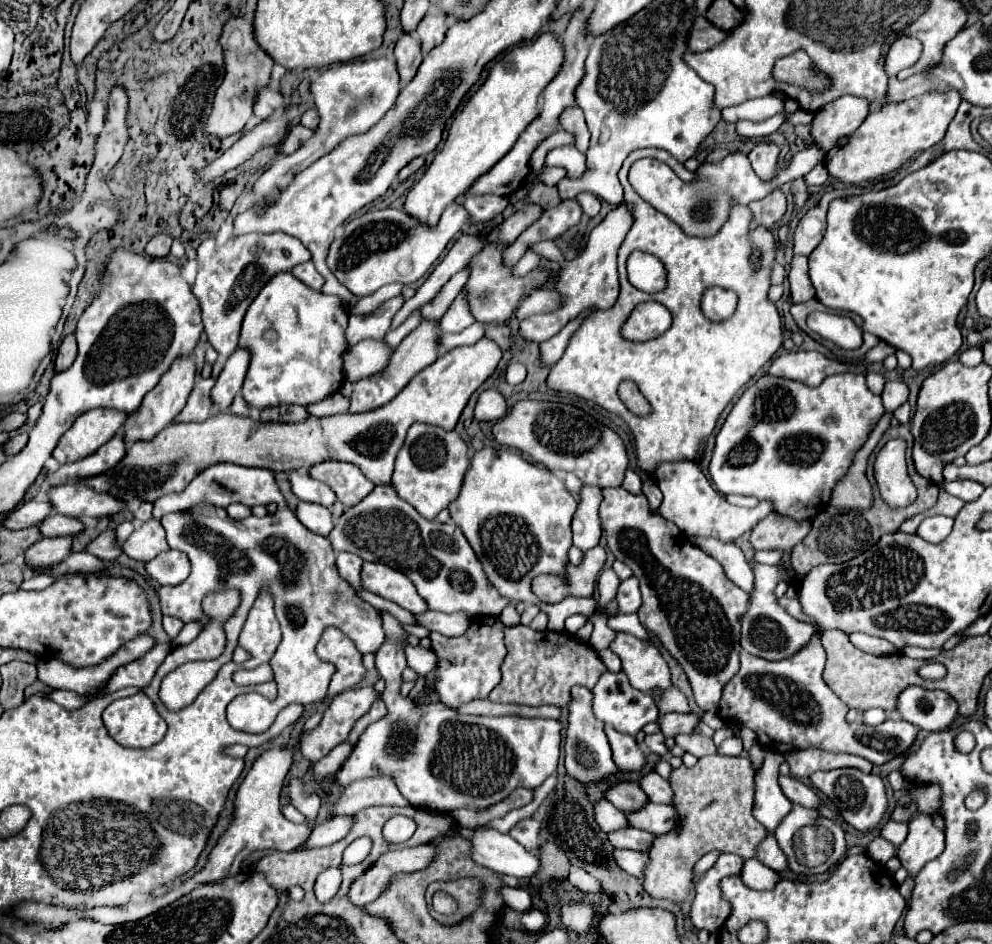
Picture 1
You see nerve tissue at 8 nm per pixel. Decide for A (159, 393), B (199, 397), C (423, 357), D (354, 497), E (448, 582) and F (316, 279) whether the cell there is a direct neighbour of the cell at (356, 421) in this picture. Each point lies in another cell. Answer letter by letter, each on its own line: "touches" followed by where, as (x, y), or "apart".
A: touches (153, 437)
B: touches (196, 421)
C: touches (397, 393)
D: touches (345, 462)
E: touches (382, 484)
F: apart

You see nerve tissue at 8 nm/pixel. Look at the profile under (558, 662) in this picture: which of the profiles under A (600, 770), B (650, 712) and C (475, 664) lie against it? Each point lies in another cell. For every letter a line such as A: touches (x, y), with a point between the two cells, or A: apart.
A: touches (574, 687)
B: touches (599, 679)
C: touches (501, 663)

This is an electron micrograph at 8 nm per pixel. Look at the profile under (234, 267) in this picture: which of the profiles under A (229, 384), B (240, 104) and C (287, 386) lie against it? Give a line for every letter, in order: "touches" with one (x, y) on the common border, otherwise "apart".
A: touches (230, 354)
B: apart
C: touches (267, 282)

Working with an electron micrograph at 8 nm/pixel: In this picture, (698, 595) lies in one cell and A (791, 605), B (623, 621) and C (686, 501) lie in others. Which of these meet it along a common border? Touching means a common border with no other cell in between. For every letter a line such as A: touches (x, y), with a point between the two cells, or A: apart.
A: apart
B: touches (643, 625)
C: touches (672, 523)

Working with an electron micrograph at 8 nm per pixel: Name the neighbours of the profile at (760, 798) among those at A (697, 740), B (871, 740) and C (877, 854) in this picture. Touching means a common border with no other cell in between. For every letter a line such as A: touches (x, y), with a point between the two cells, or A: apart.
A: apart
B: touches (775, 751)
C: apart

